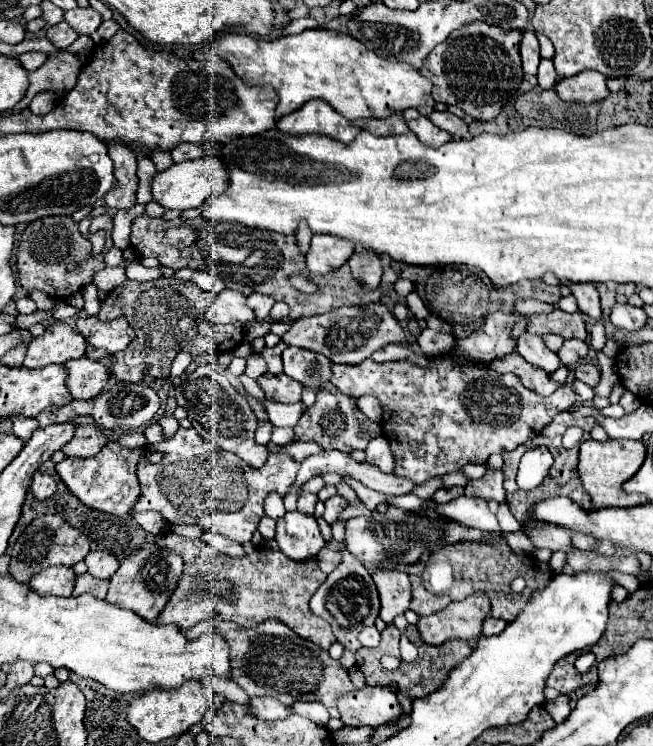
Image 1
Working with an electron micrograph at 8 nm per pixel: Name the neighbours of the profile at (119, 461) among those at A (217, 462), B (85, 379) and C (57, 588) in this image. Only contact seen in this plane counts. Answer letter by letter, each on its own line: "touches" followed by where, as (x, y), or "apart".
A: touches (137, 480)
B: apart
C: apart

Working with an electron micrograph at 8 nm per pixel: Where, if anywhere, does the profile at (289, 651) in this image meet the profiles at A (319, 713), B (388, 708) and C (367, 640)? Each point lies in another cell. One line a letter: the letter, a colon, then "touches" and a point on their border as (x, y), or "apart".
A: touches (309, 701)
B: touches (343, 693)
C: apart

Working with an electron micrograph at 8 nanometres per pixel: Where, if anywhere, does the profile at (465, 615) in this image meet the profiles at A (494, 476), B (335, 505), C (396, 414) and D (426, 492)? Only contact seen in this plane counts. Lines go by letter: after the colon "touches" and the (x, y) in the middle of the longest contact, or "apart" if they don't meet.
A: apart
B: apart
C: apart
D: apart

